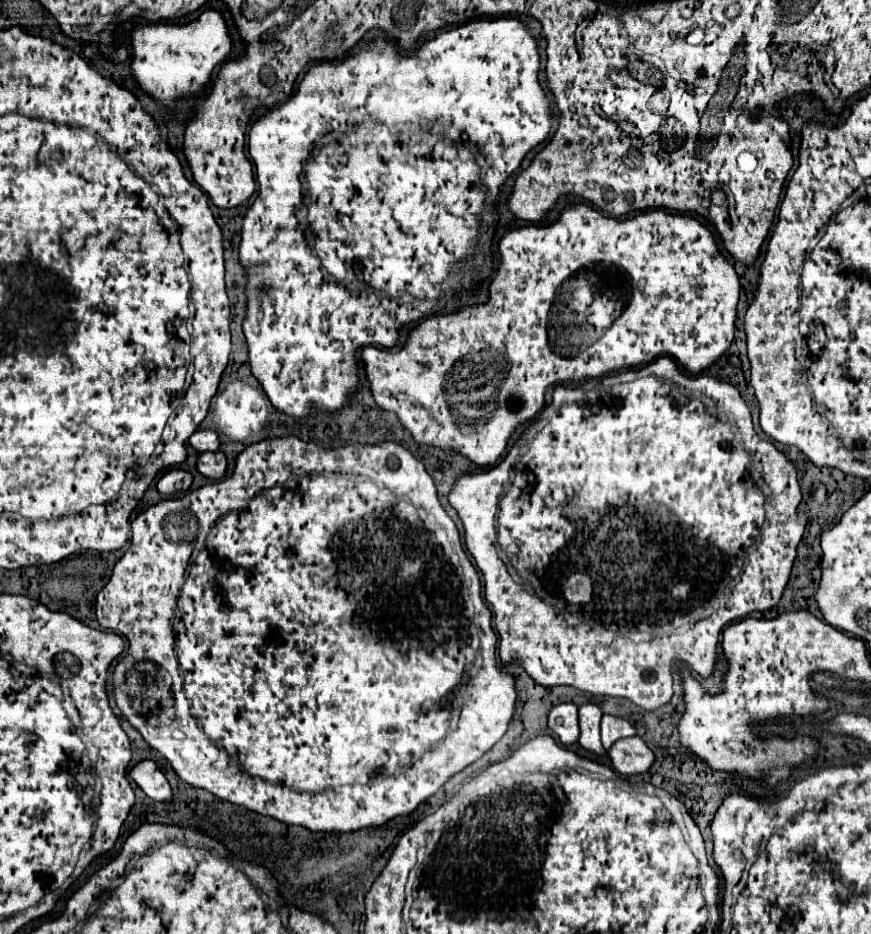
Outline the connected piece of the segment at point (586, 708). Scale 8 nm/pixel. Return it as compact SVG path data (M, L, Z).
M582 704L578 706L578 716L580 716L580 740L578 742L582 744L582 748L594 754L606 754L600 742L602 710L596 704Z

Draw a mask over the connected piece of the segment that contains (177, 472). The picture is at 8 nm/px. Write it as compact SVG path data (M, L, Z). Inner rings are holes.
M174 468L174 470L168 470L166 474L160 476L156 488L162 496L172 496L172 494L186 492L190 488L190 484L192 484L192 476L186 470Z

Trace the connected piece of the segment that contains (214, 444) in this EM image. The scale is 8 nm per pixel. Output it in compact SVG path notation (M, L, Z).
M198 430L190 436L188 444L198 452L206 452L206 450L218 450L220 440L214 430Z

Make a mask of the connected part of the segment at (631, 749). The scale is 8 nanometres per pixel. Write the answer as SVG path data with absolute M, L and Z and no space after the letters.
M638 736L622 738L622 740L614 742L612 748L608 750L608 756L610 756L612 768L622 776L642 774L654 762L652 750Z

